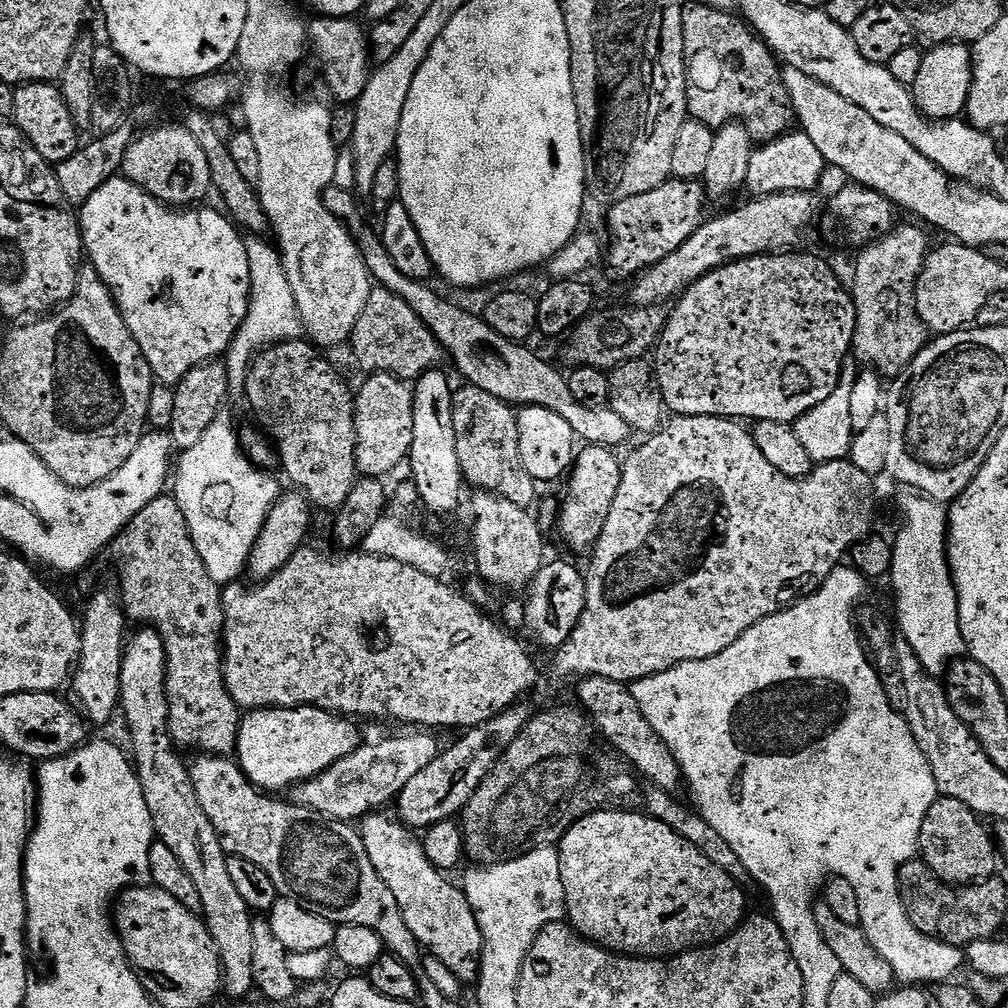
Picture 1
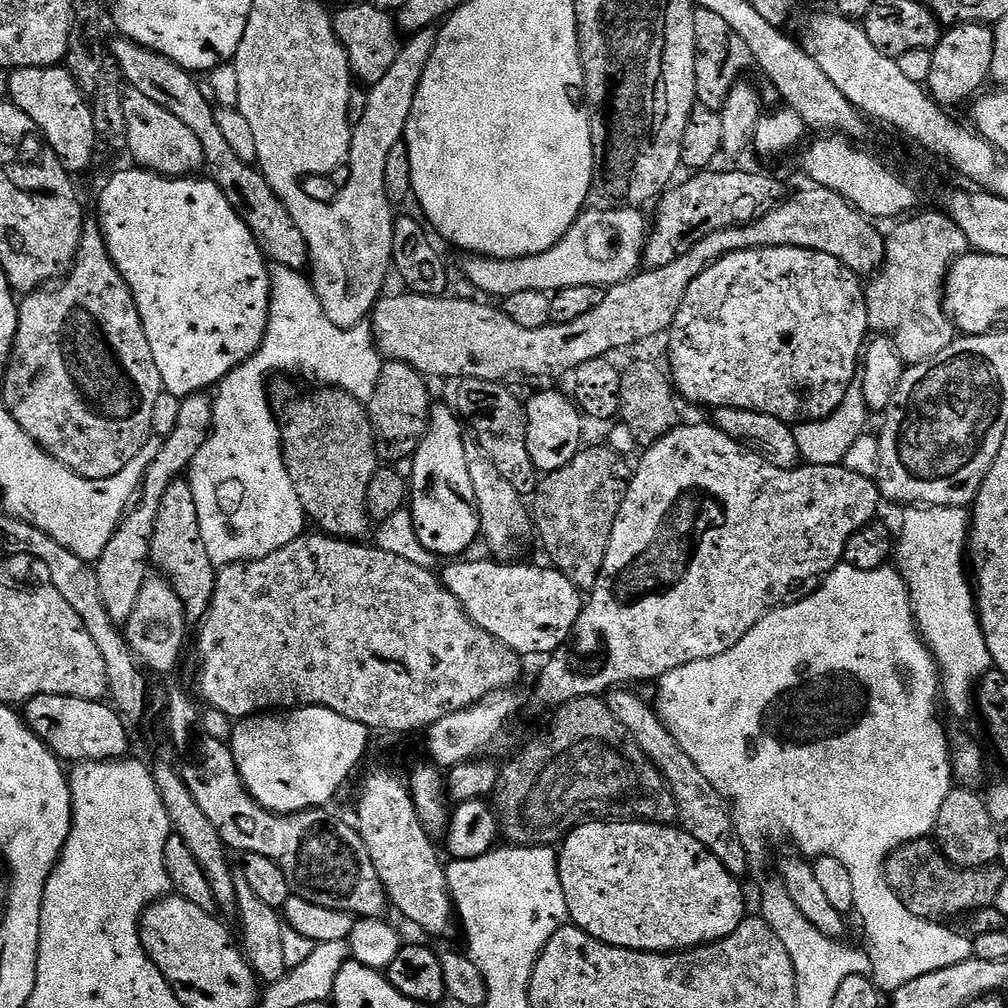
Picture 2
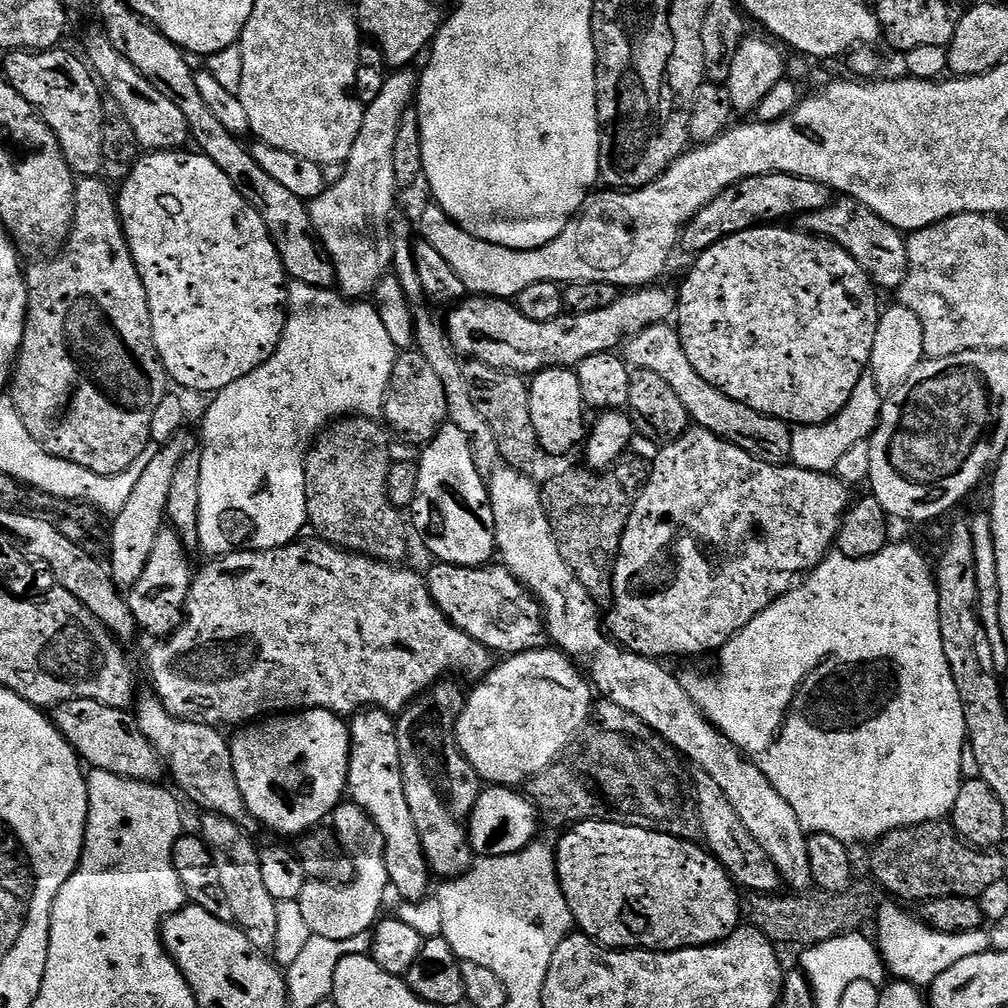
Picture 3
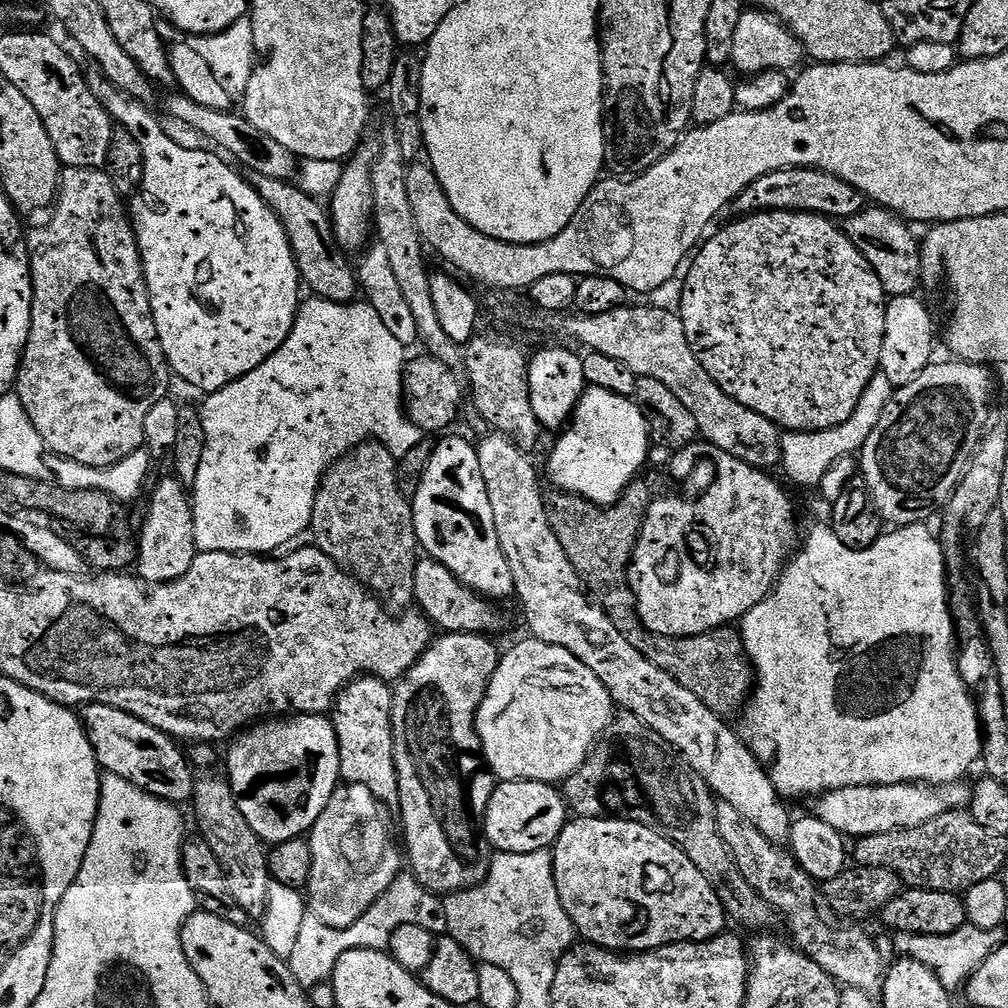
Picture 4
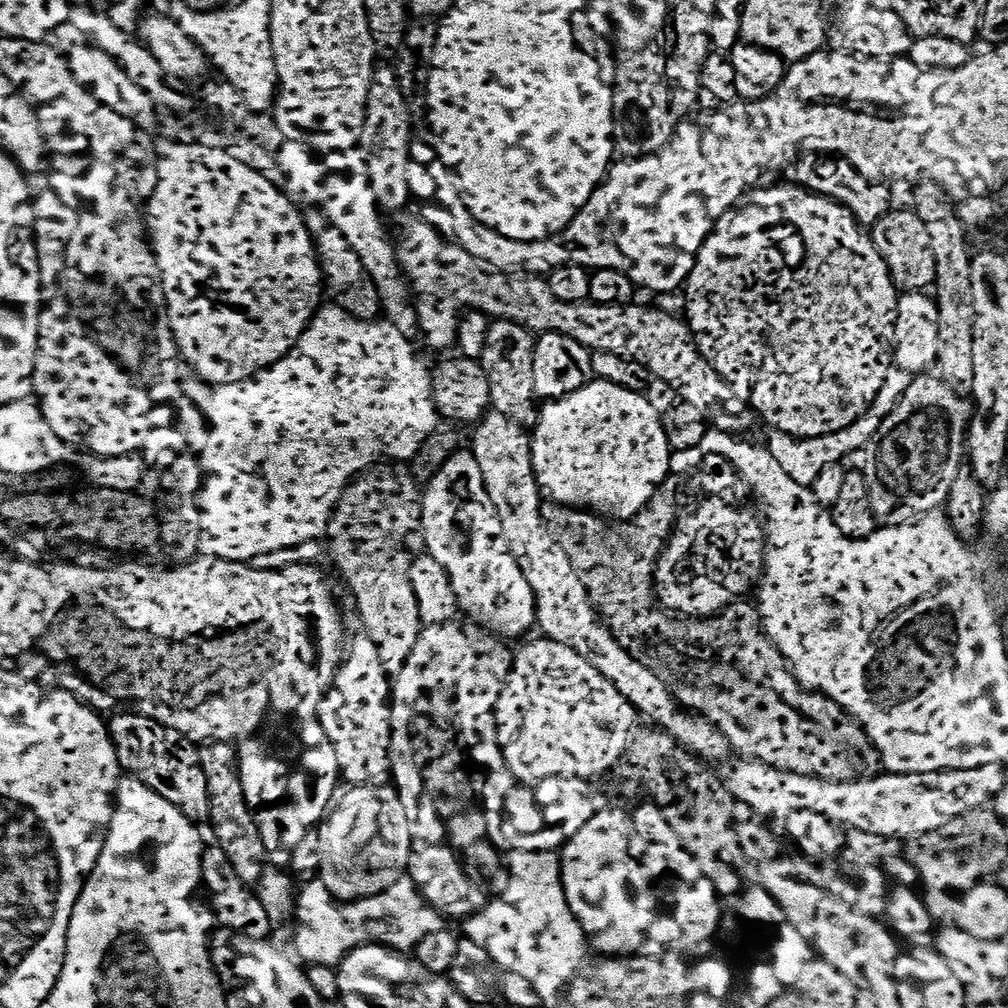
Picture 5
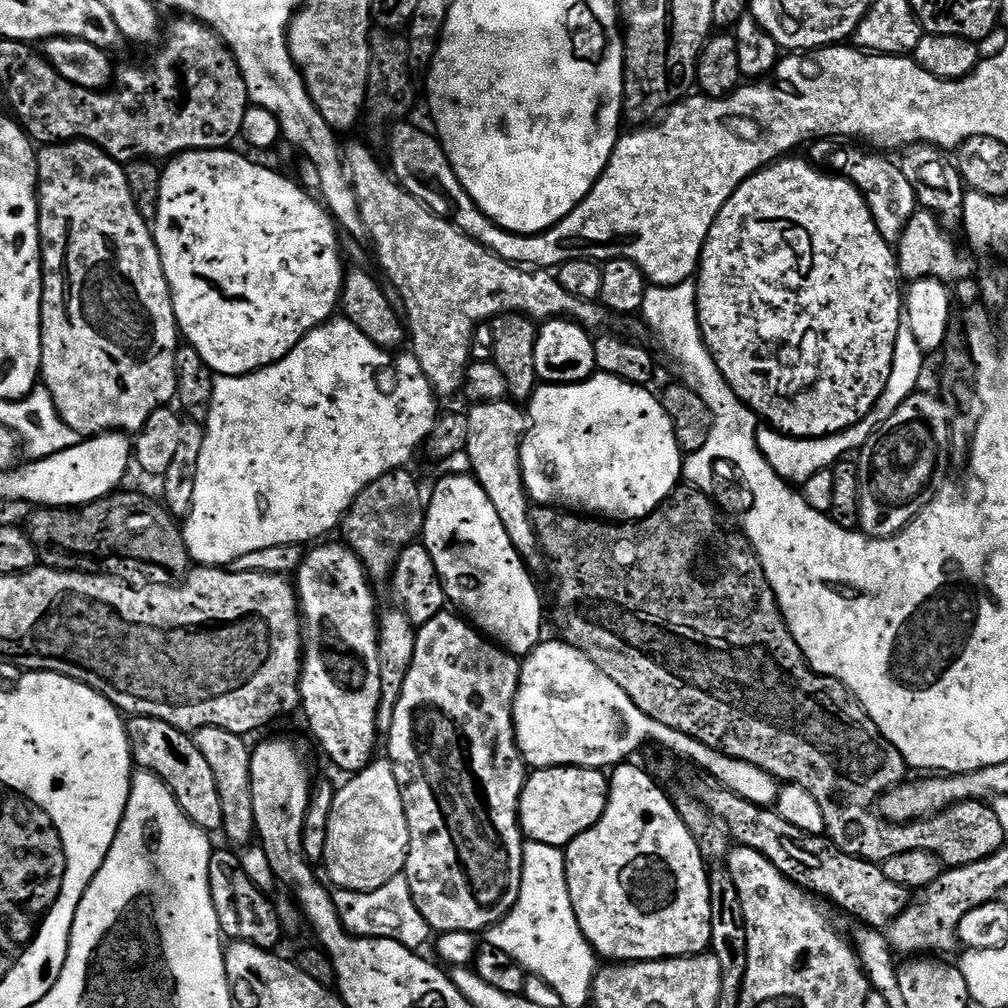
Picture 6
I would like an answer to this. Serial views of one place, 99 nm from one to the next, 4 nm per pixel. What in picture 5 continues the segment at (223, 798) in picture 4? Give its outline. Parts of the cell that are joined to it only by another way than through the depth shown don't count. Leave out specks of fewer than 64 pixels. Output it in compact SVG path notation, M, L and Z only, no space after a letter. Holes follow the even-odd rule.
M204 742L199 745L199 749L202 771L206 774L206 790L210 790L207 823L212 824L212 832L216 835L215 847L222 849L226 858L230 858L234 874L238 874L244 884L256 886L266 860L262 834L258 834L258 826L242 790L237 749L228 742Z

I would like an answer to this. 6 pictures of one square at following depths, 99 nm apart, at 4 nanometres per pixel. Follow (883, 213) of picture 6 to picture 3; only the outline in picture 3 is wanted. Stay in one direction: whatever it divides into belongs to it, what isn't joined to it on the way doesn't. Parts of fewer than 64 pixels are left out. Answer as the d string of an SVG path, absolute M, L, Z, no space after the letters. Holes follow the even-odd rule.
M781 172L751 176L745 180L739 180L734 186L730 186L725 192L718 194L718 198L714 198L714 202L705 206L684 227L682 248L692 252L691 254L699 254L717 244L722 238L733 236L747 228L791 221L788 220L791 216L799 218L814 210L822 210L826 205L831 204L833 199L832 189L827 188L822 182L814 182L810 178L798 178Z

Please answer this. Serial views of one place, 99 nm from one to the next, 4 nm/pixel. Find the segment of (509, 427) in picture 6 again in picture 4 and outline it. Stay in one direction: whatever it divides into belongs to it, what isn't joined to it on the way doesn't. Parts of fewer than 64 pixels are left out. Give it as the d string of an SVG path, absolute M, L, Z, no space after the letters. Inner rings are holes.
M489 434L479 441L476 453L478 462L482 466L482 478L486 482L486 490L490 498L490 510L494 510L494 526L498 530L498 542L500 548L506 554L510 574L514 578L516 587L515 599L520 599L524 607L524 620L535 639L558 646L562 650L570 650L578 662L582 662L590 670L594 670L597 678L604 683L613 701L623 711L633 712L646 726L650 726L670 746L674 746L677 752L684 757L688 765L706 781L712 795L730 802L746 822L750 822L770 842L781 846L787 845L792 838L793 813L788 813L785 801L776 791L772 780L768 776L768 770L761 764L753 752L748 749L747 743L742 739L741 733L731 728L729 721L719 716L710 706L706 706L686 686L682 686L673 676L666 674L654 662L650 662L625 638L618 626L610 622L610 618L600 609L600 605L586 591L584 581L574 570L570 558L566 558L566 550L562 550L562 542L554 534L554 530L548 521L548 515L544 509L545 493L540 493L540 480L536 477L536 468L527 451L510 436L503 434Z

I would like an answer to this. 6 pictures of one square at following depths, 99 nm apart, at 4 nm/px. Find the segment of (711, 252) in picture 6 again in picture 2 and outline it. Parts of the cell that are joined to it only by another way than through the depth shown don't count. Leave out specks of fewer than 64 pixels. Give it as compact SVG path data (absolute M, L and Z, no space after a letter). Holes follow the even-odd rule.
M774 246L773 248L751 248L726 254L720 260L709 264L702 274L698 274L698 278L694 278L694 282L690 282L682 298L682 306L672 323L667 339L669 338L668 356L672 359L670 375L672 383L676 385L676 391L692 406L705 404L708 410L718 408L754 410L758 414L770 414L789 426L809 424L811 420L824 420L830 414L834 414L838 406L842 406L846 394L853 391L854 381L858 376L858 365L861 363L862 353L870 336L865 291L861 277L846 266L842 266L838 258L830 258L830 254L822 254L818 250L802 250L794 246Z

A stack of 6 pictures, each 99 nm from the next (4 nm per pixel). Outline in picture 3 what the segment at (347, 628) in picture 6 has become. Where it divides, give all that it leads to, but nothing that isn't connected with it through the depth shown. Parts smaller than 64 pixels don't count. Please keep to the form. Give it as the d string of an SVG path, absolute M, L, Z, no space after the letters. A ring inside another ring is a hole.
M379 708L361 710L351 717L350 731L352 752L348 756L347 795L351 803L357 804L374 821L382 834L384 865L394 892L408 902L423 900L429 895L430 869L414 826L414 814L410 814L410 802L406 802L396 720Z

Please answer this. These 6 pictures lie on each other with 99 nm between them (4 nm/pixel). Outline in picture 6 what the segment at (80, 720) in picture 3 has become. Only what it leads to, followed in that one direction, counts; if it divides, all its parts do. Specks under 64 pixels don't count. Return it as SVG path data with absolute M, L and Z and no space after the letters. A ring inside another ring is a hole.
M134 716L127 721L128 741L132 747L132 758L136 768L145 768L158 776L174 794L178 806L189 816L199 828L204 829L209 834L216 834L223 829L222 822L222 802L218 802L218 786L214 782L214 774L210 771L210 766L206 758L198 751L195 739L187 732L180 732L174 726L162 722L158 718L149 716Z

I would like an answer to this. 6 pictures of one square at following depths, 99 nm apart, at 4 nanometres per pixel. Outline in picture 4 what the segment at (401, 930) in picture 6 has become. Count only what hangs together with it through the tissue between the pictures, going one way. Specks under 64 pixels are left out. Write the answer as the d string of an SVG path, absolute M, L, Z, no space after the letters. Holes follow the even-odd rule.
M401 874L377 898L376 905L368 910L362 918L358 918L358 922L354 922L354 926L331 928L317 916L309 915L301 928L294 952L286 960L286 963L291 968L294 978L303 988L315 990L325 982L331 981L332 972L338 966L338 958L342 958L342 954L346 954L351 948L387 949L394 938L394 932L400 926L407 924L422 926L422 930L430 930L437 934L444 934L448 931L444 900L435 892L421 886L415 876Z

